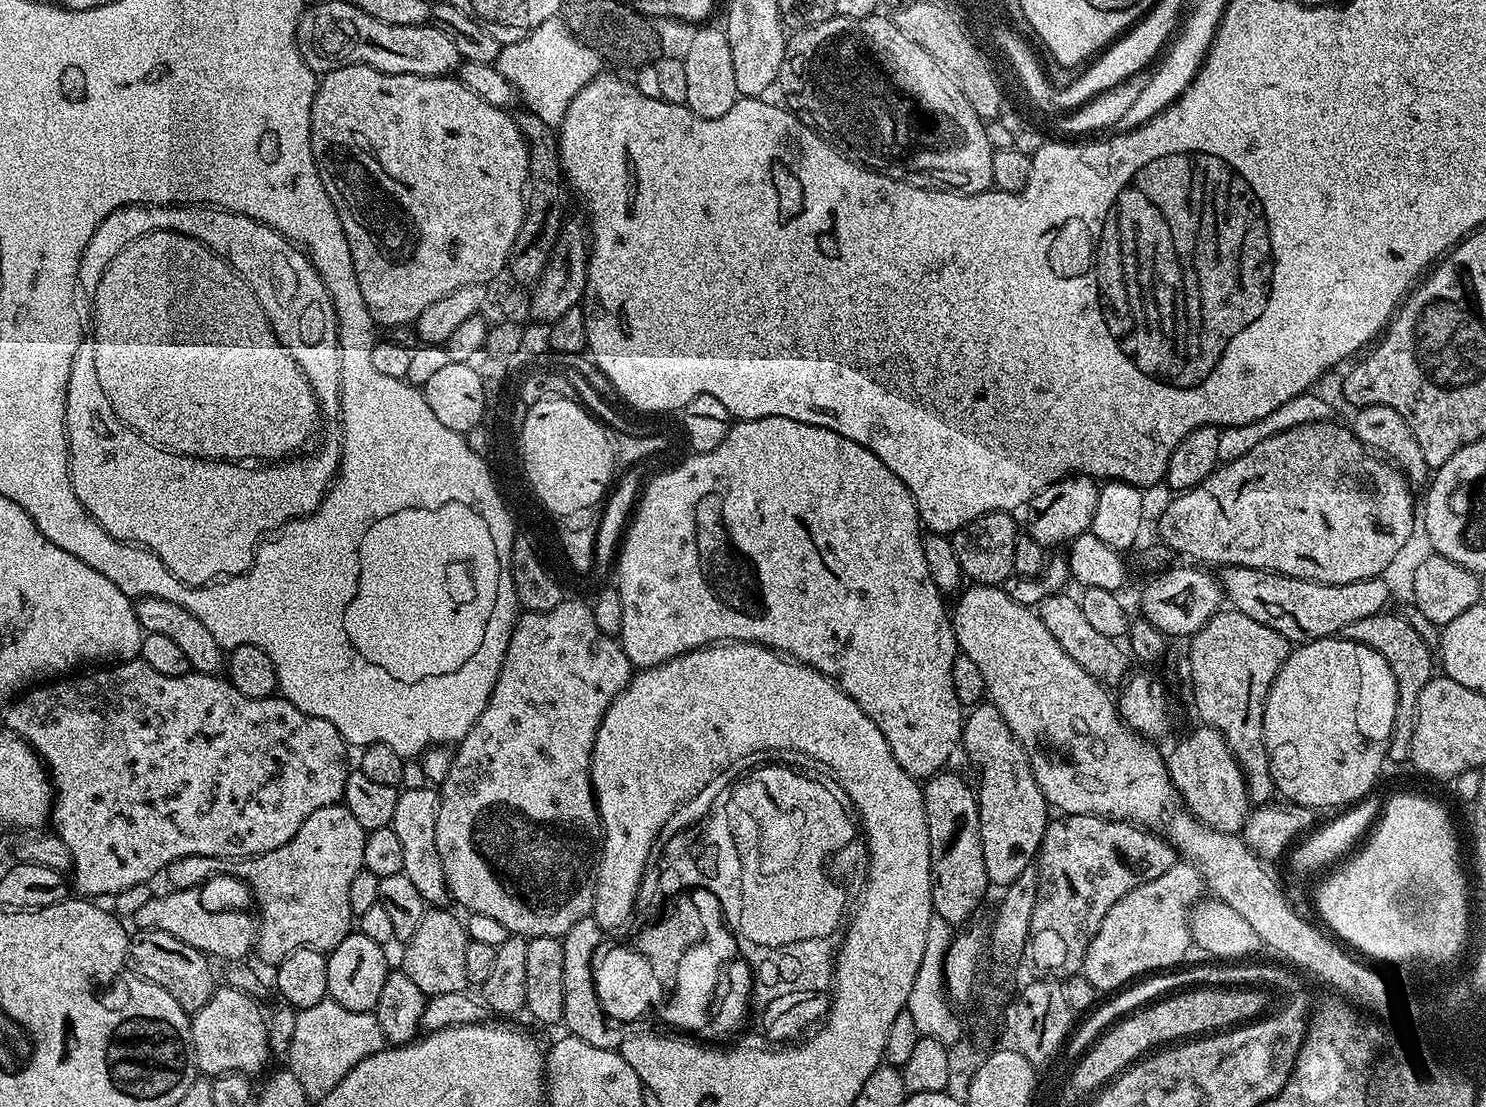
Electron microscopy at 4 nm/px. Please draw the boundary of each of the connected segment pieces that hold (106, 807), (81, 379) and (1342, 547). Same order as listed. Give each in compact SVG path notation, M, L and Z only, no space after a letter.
M139 658L101 668L104 668L101 672L92 672L89 676L76 674L71 678L60 678L25 691L7 709L9 712L4 716L5 721L3 720L9 732L26 741L36 751L50 773L54 789L50 824L56 827L53 828L55 835L66 842L72 855L70 880L75 891L76 888L80 891L77 893L88 898L119 897L121 892L132 886L149 883L151 876L159 868L160 871L167 869L178 858L187 856L261 856L270 850L278 850L278 846L286 846L286 842L290 842L290 838L298 834L298 826L302 826L302 822L306 822L306 818L310 818L314 810L322 810L322 806L343 801L346 778L350 771L349 749L342 734L338 734L338 730L330 726L326 718L307 716L302 710L298 710L298 706L276 694L266 698L246 698L246 694L238 694L238 690L234 690L234 686L219 675L203 676L201 672L191 671L185 676L167 676L158 674L158 670L146 666L146 662Z
M91 350L74 354L70 382L66 382L64 429L68 435L68 473L78 502L82 502L102 530L129 544L150 549L162 558L174 578L193 586L203 586L217 578L239 576L245 572L265 537L290 521L301 520L318 510L340 471L342 448L332 440L321 446L320 456L301 455L263 466L245 466L227 460L199 460L196 456L159 448L118 418L110 406L110 398L106 398L106 390L102 390L98 382L98 369L94 367Z
M1319 420L1316 424L1303 424L1285 432L1274 434L1254 450L1242 454L1238 458L1221 463L1215 472L1198 486L1188 492L1173 495L1172 501L1164 508L1160 521L1156 524L1159 543L1168 549L1169 553L1189 556L1189 561L1200 566L1246 566L1247 568L1262 568L1265 572L1279 572L1282 576L1293 576L1299 580L1317 580L1320 584L1349 584L1359 580L1374 580L1383 577L1384 571L1396 560L1396 555L1408 544L1412 536L1412 527L1418 524L1418 508L1412 505L1412 492L1409 481L1403 472L1391 463L1385 462L1379 455L1373 454L1354 433L1347 427L1339 428L1328 420Z

